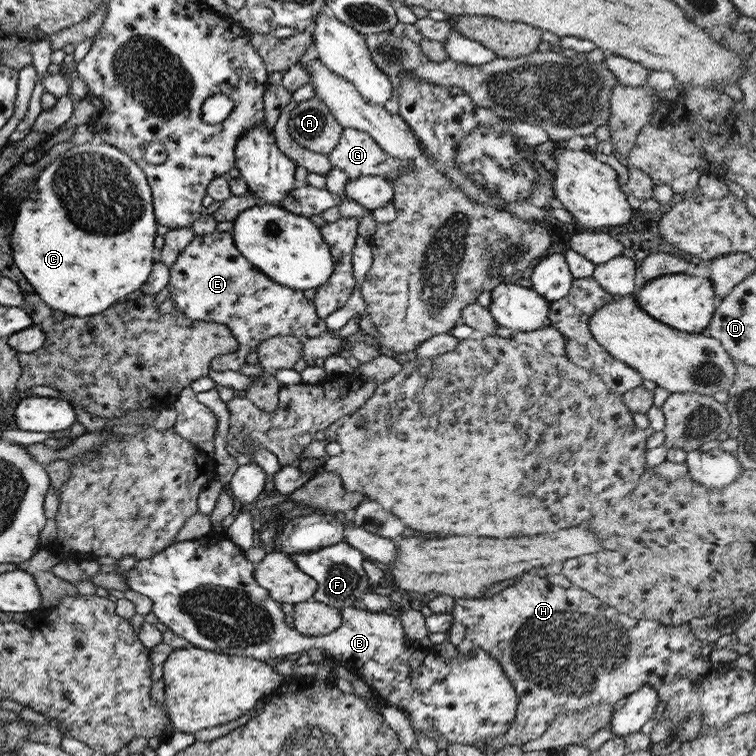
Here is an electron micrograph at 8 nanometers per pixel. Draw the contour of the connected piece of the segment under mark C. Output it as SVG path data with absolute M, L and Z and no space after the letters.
M98 140L75 145L65 152L59 154L53 162L43 167L41 173L38 174L36 189L29 192L29 198L25 198L18 204L14 214L10 234L10 252L12 261L18 269L18 276L23 278L27 284L31 284L31 288L35 290L35 294L53 310L64 311L65 314L71 316L89 316L89 314L97 314L105 308L109 308L111 304L115 304L119 298L125 298L127 294L141 289L141 285L147 280L151 266L153 266L153 238L155 238L156 220L152 209L151 192L148 182L144 177L143 171L120 150L114 146L109 146Z

